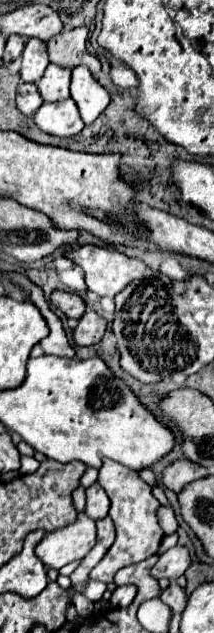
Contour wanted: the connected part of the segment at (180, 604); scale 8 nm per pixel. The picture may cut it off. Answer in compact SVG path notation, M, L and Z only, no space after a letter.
M171 581L167 589L163 589L163 593L159 595L159 599L171 607L173 613L181 613L185 609L185 603L187 603L187 595L185 591L177 585L177 581Z

